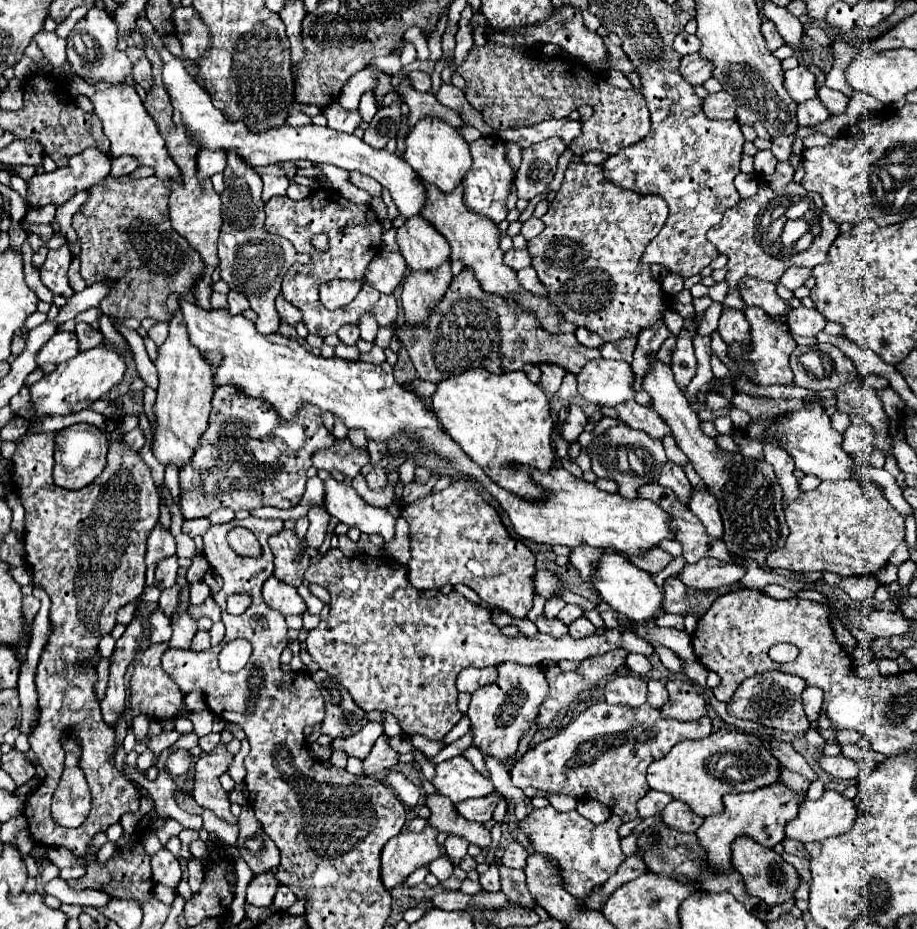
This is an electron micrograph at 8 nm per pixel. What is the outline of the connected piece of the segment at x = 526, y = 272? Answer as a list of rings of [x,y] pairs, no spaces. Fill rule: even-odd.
[[[524,268],[518,272],[518,282],[520,282],[520,288],[534,294],[534,296],[544,296],[546,290],[542,286],[542,282],[538,280],[536,276],[536,270],[534,268]]]

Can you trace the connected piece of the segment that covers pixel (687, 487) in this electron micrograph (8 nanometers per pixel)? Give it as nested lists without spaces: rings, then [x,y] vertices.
[[[666,462],[666,466],[662,468],[662,474],[660,474],[660,478],[658,478],[658,484],[672,488],[674,494],[678,496],[678,500],[688,506],[694,488],[692,488],[692,484],[688,482],[682,466],[678,466],[678,464],[674,464],[674,462]]]

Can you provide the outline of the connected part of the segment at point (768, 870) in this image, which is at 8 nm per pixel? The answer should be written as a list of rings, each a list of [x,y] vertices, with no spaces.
[[[748,836],[734,840],[734,844],[732,844],[732,866],[744,878],[746,892],[764,900],[770,906],[794,900],[794,892],[800,888],[800,876],[798,876],[796,868],[792,864],[784,862],[782,856],[776,854],[774,850],[760,846],[758,842],[752,842]]]

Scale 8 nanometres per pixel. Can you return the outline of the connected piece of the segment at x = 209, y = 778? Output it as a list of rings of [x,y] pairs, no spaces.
[[[224,744],[214,748],[208,756],[202,756],[194,766],[194,800],[202,808],[210,808],[218,818],[236,824],[238,820],[230,812],[228,792],[220,784],[220,776],[228,772],[234,756],[226,752]]]

